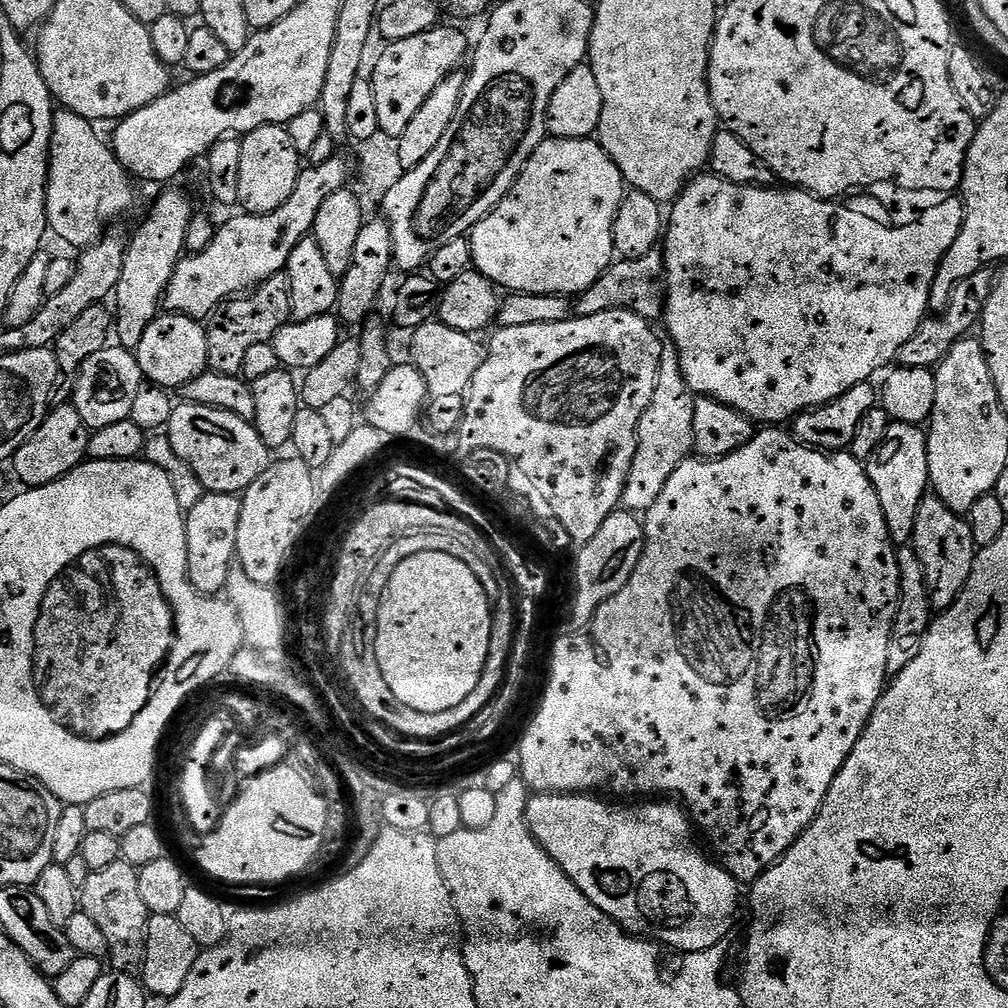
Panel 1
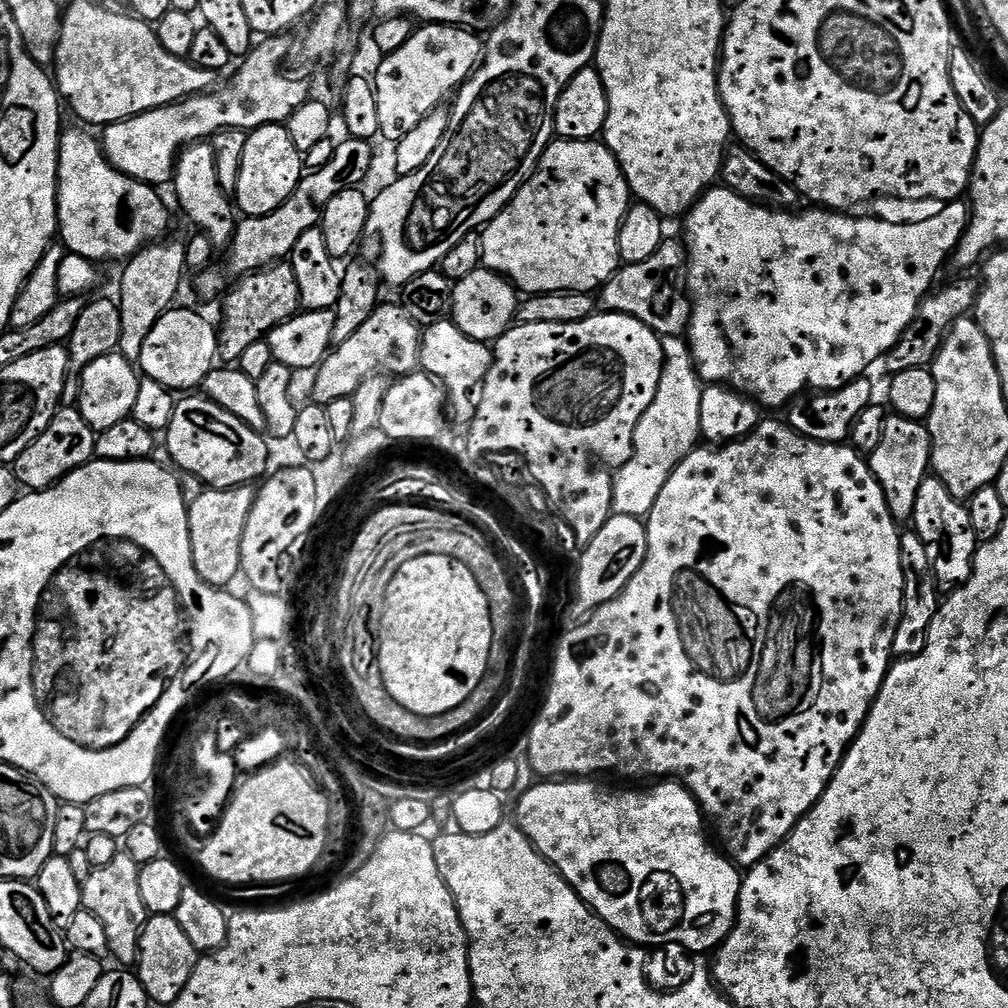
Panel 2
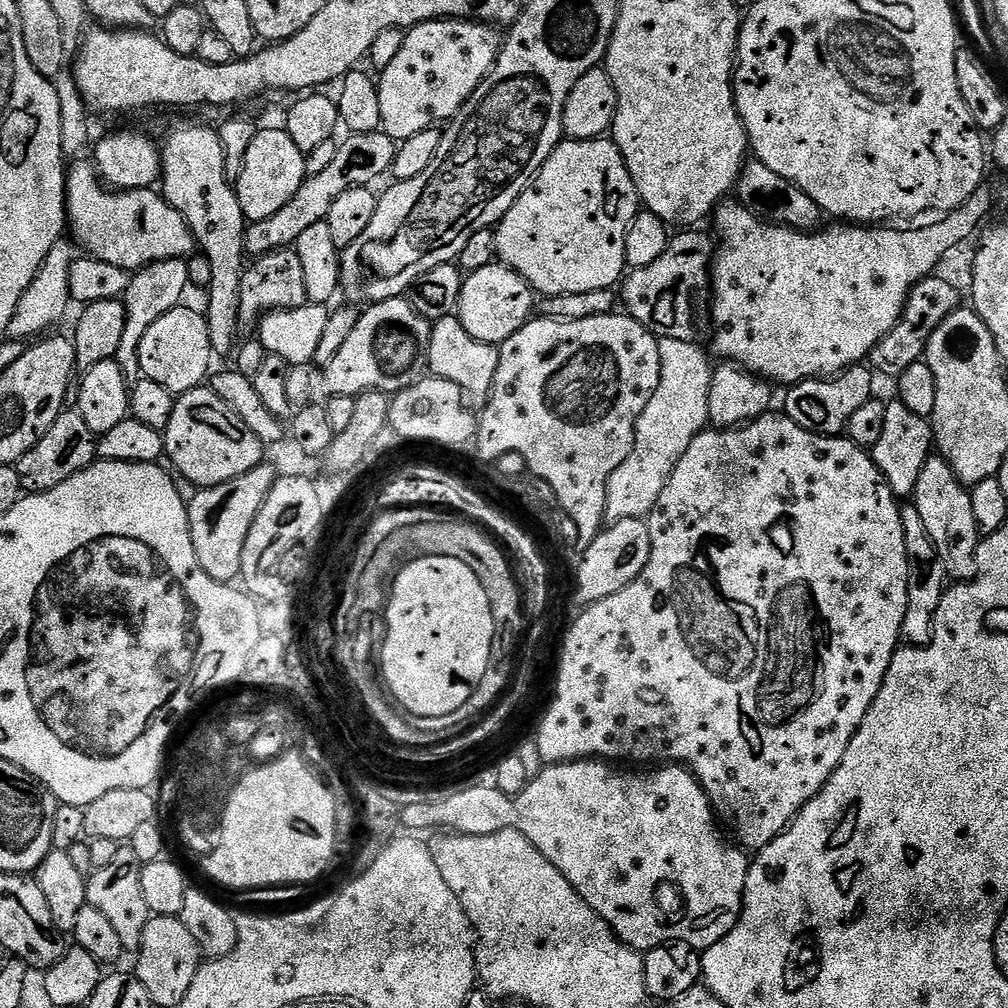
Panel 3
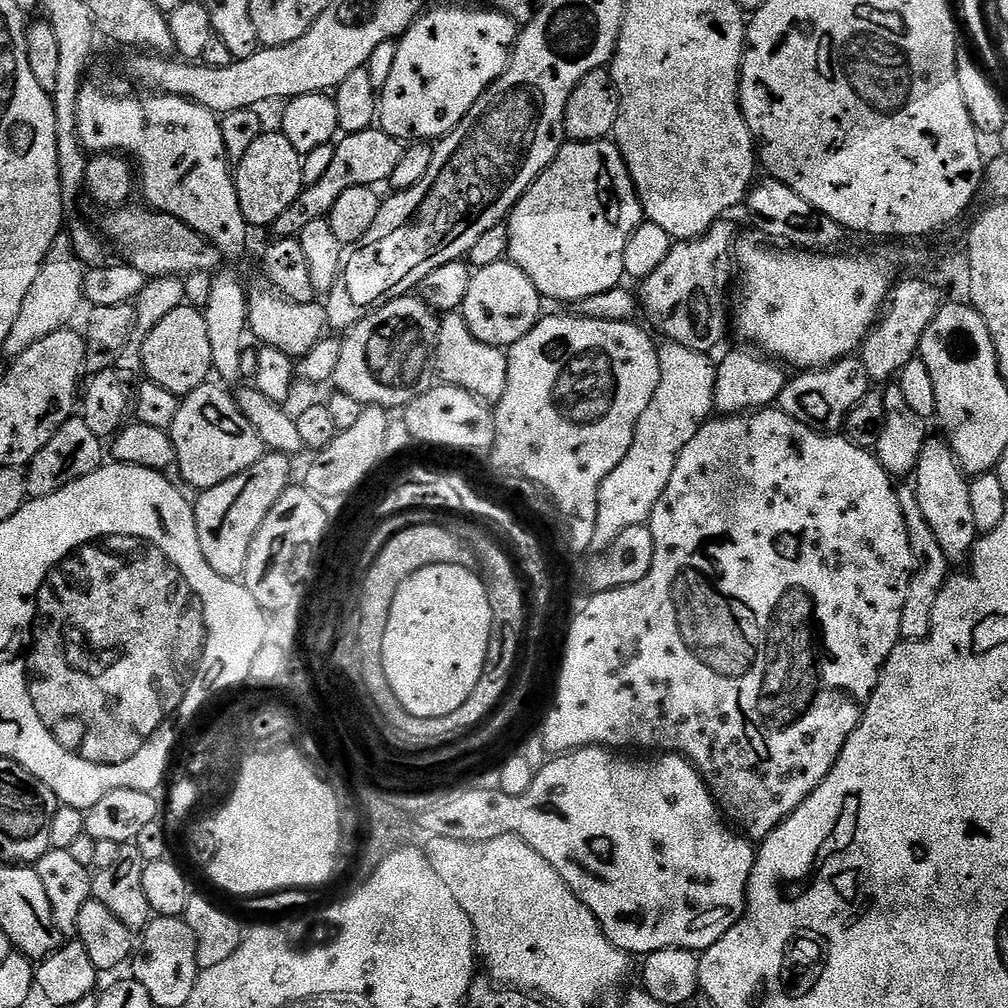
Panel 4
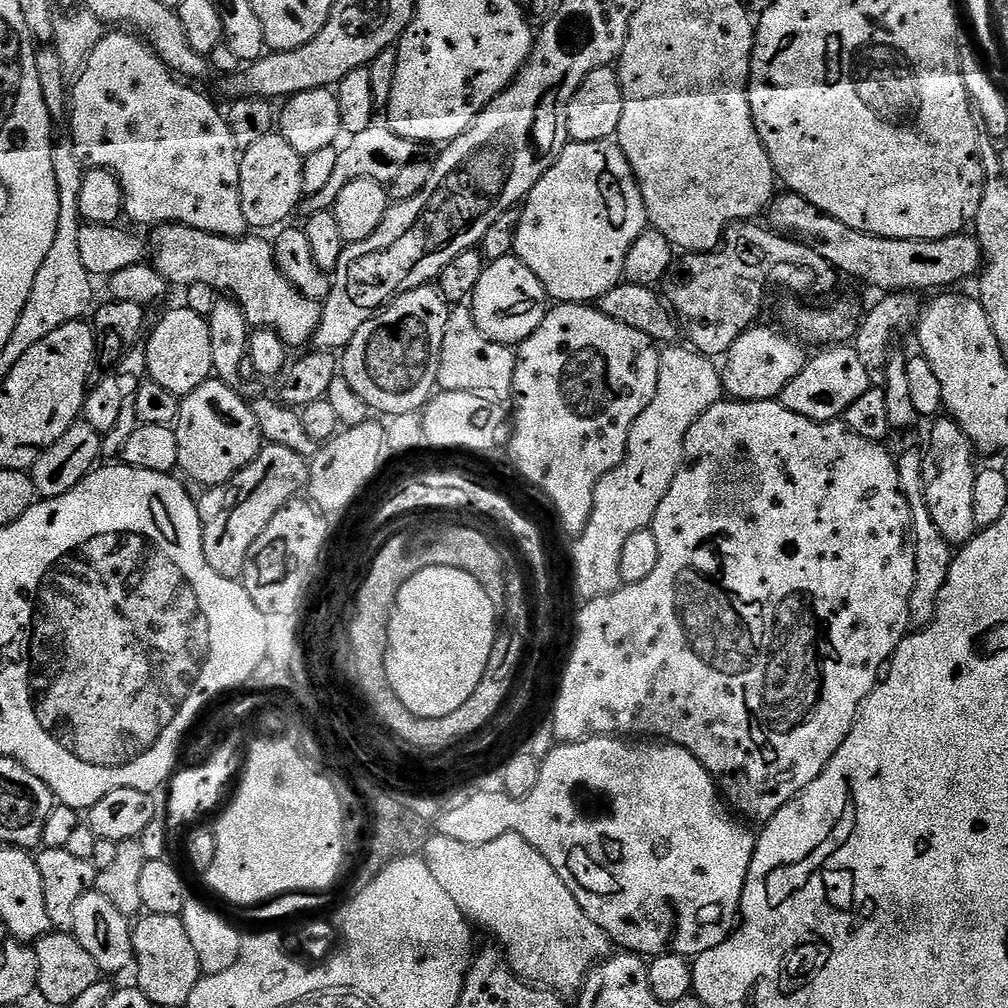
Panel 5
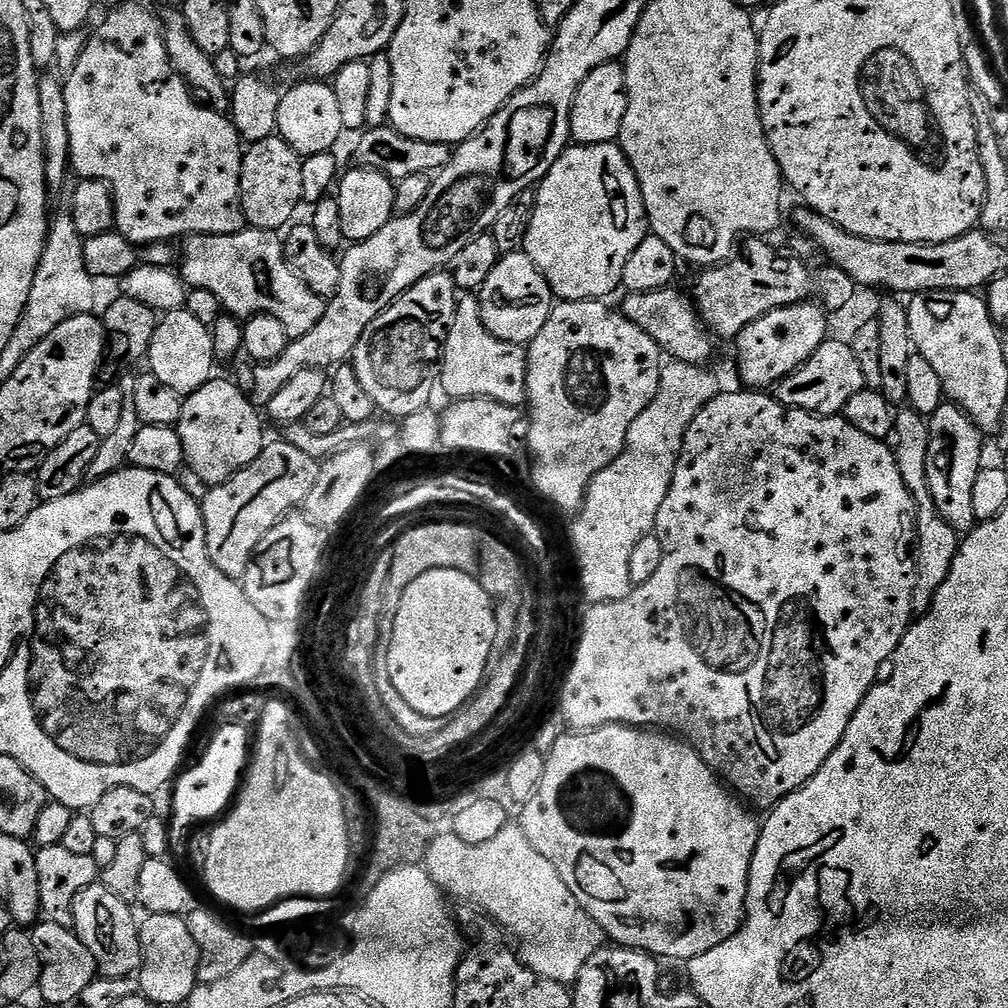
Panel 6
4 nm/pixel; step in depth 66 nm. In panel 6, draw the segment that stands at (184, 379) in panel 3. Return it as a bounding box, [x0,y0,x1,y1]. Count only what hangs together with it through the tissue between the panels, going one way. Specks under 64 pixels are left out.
[146,310,218,398]

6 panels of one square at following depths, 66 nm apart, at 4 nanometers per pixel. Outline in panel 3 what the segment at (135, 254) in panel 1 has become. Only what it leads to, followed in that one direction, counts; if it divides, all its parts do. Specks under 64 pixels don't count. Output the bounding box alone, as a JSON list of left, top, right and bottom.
[115,259,190,384]

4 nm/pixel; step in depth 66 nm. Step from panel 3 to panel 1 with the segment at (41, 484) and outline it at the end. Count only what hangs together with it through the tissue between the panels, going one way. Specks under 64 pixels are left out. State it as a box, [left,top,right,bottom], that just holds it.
[11,402,90,489]

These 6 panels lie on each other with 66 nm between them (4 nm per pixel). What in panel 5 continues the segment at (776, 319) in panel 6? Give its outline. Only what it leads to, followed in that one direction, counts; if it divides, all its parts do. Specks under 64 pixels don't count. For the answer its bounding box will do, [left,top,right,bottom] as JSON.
[722,327,809,402]

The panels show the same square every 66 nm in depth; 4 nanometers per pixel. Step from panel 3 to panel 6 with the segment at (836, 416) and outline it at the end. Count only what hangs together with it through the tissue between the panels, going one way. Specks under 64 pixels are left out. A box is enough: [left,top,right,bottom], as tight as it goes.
[775,338,865,416]

